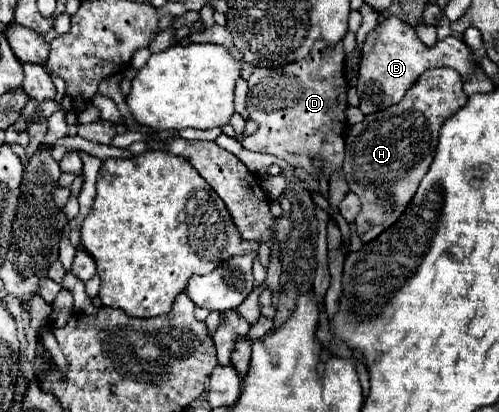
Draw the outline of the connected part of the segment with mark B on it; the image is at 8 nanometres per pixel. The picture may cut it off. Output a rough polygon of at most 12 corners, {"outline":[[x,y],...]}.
{"outline":[[386,16],[364,40],[364,114],[402,100],[424,70],[478,74],[470,48],[448,36],[424,46]]}

